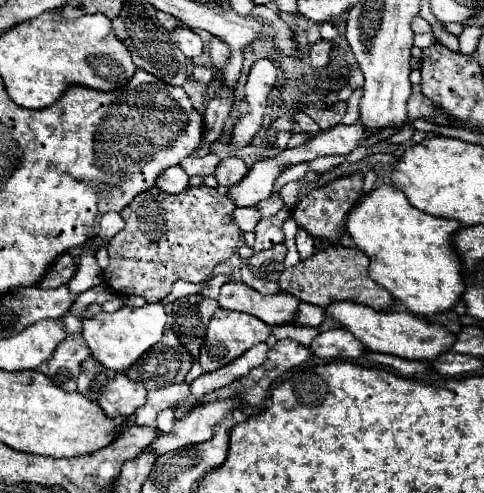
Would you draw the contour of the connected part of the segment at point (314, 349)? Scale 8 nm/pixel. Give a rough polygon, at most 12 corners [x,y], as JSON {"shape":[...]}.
{"shape":[[342,328],[320,332],[308,348],[322,360],[352,360],[366,348]]}

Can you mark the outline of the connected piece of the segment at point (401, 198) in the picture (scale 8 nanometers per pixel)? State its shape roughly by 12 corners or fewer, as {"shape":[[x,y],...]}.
{"shape":[[384,184],[346,216],[370,278],[416,316],[464,292],[450,236]]}

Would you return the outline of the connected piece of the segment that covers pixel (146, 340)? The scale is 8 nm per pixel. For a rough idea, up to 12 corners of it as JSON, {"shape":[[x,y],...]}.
{"shape":[[162,304],[84,318],[92,356],[128,370],[164,334]]}

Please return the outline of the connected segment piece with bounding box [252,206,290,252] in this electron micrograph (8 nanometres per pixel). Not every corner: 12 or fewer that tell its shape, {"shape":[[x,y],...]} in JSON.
{"shape":[[290,208],[256,226],[254,250],[268,250],[284,240],[282,222]]}

